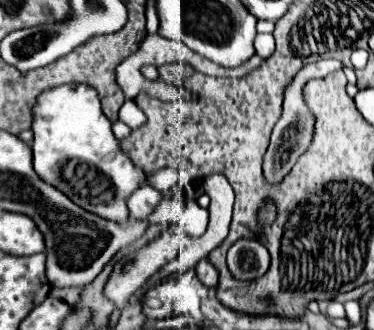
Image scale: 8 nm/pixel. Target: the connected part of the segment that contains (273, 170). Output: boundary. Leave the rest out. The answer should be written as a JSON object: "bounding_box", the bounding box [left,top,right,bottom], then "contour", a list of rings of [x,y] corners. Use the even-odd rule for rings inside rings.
{"bounding_box":[262,59,344,183],"contour":[[[322,59],[322,61],[316,61],[316,63],[310,63],[310,65],[304,65],[296,75],[294,79],[290,81],[290,85],[284,89],[284,103],[282,103],[282,115],[278,119],[278,123],[274,125],[272,129],[272,137],[270,137],[270,145],[268,145],[268,151],[264,155],[264,165],[262,165],[262,171],[264,171],[264,179],[268,183],[280,183],[286,173],[294,167],[294,163],[298,161],[298,157],[308,149],[310,141],[312,141],[312,131],[314,131],[314,117],[310,113],[310,109],[306,107],[304,99],[302,99],[302,85],[308,81],[308,79],[316,79],[316,77],[326,77],[328,73],[336,71],[336,69],[342,69],[344,65],[336,59]]]}

